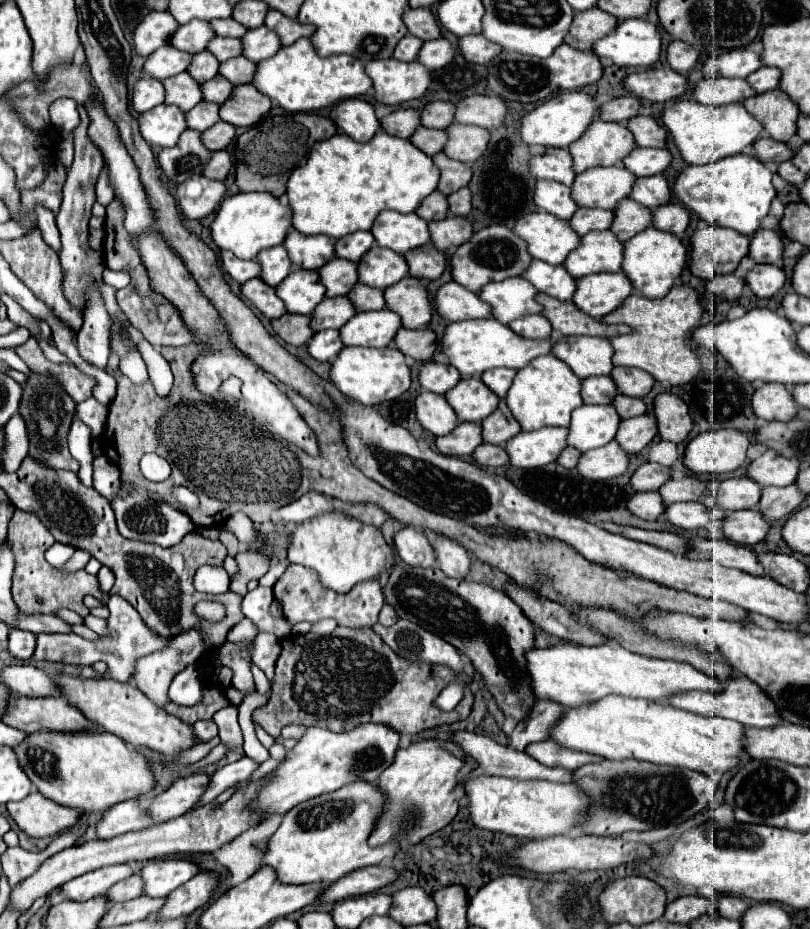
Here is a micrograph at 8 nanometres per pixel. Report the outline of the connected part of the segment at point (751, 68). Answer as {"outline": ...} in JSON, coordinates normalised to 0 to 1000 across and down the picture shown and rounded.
{"outline":[[[901,54],[896,58],[889,58],[886,62],[874,62],[869,67],[869,80],[881,82],[881,78],[886,78],[896,84],[921,84],[938,71],[941,67],[936,58],[923,54]]]}

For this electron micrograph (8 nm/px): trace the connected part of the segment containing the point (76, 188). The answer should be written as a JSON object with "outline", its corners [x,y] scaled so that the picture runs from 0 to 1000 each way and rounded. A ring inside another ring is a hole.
{"outline":[[[99,114],[99,136],[91,140],[91,174],[89,179],[84,181],[84,189],[81,189],[81,196],[79,196],[79,215],[77,215],[77,222],[69,230],[69,243],[74,248],[74,260],[77,260],[77,267],[72,271],[74,276],[74,286],[77,286],[77,293],[79,293],[79,304],[77,304],[77,314],[81,319],[81,323],[86,323],[86,327],[91,332],[101,332],[104,334],[104,327],[106,327],[106,314],[104,310],[109,306],[123,306],[123,316],[128,319],[128,327],[133,332],[133,336],[138,340],[148,340],[151,334],[148,329],[143,327],[143,312],[138,308],[131,308],[126,304],[126,291],[131,288],[128,284],[128,273],[126,271],[119,271],[119,269],[111,269],[106,267],[106,258],[109,258],[109,237],[111,237],[111,226],[114,226],[114,220],[119,217],[119,196],[121,196],[121,189],[128,181],[128,170],[123,166],[123,161],[119,159],[119,155],[114,155],[114,151],[109,149],[106,140],[109,140],[109,123],[106,118]]]}

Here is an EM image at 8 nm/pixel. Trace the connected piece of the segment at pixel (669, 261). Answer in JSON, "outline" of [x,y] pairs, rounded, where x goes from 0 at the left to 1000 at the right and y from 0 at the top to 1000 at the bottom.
{"outline":[[[798,245],[785,252],[780,258],[770,260],[770,280],[768,293],[780,304],[783,312],[788,312],[795,321],[820,321],[830,310],[832,301],[840,297],[847,284],[847,265],[830,252],[815,250],[810,245]]]}

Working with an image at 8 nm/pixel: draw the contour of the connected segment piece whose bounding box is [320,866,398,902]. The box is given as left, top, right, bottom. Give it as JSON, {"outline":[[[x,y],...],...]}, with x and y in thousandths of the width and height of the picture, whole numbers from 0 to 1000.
{"outline":[[[452,932],[444,936],[437,936],[405,954],[398,962],[398,971],[417,971],[432,964],[457,962],[464,960],[479,952],[484,952],[491,945],[491,939],[484,932]]]}

